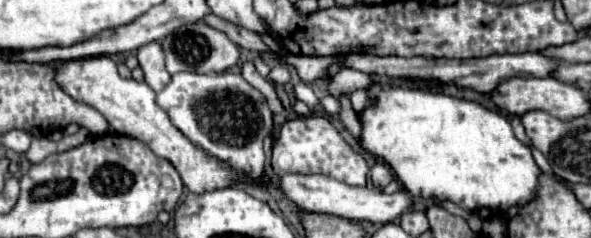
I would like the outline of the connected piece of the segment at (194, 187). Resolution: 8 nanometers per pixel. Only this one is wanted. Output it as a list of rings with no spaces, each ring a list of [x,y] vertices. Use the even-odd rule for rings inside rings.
[[[86,56],[80,60],[66,60],[58,62],[54,68],[56,68],[56,82],[64,92],[68,92],[68,96],[72,96],[76,102],[94,106],[100,114],[104,114],[106,120],[110,122],[110,132],[142,140],[152,148],[152,152],[156,152],[156,156],[172,162],[172,166],[178,170],[190,192],[202,194],[226,188],[230,186],[232,180],[248,182],[246,176],[234,170],[230,164],[224,164],[218,158],[208,156],[204,150],[190,144],[190,140],[170,124],[166,112],[156,106],[154,102],[156,94],[152,92],[152,88],[146,82],[120,78],[116,64],[108,56]]]

